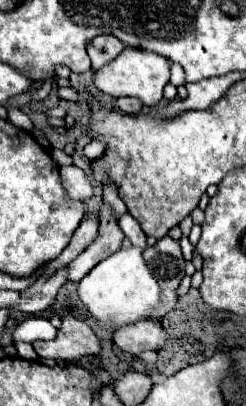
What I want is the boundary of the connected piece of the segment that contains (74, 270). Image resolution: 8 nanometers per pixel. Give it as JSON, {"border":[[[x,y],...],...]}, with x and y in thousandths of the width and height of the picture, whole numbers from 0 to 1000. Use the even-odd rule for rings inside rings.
{"border":[[[419,500],[411,510],[411,554],[402,554],[402,579],[394,589],[305,638],[272,653],[280,663],[280,692],[329,692],[394,648],[411,648],[419,638],[435,638],[443,628],[459,628],[500,594],[500,574],[476,554],[476,544],[451,530],[451,515],[435,510],[435,500]]]}

